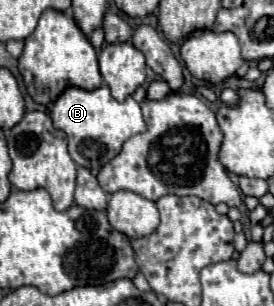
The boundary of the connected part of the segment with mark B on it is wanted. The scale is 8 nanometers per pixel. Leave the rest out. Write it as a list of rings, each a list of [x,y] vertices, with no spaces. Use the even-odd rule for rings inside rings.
[[[100,85],[94,91],[68,87],[52,105],[50,117],[54,121],[54,127],[62,129],[68,135],[68,153],[74,163],[94,173],[98,173],[120,153],[126,139],[144,133],[146,129],[140,105],[132,97],[126,97],[122,103],[118,103],[116,99],[112,99],[108,85]]]

